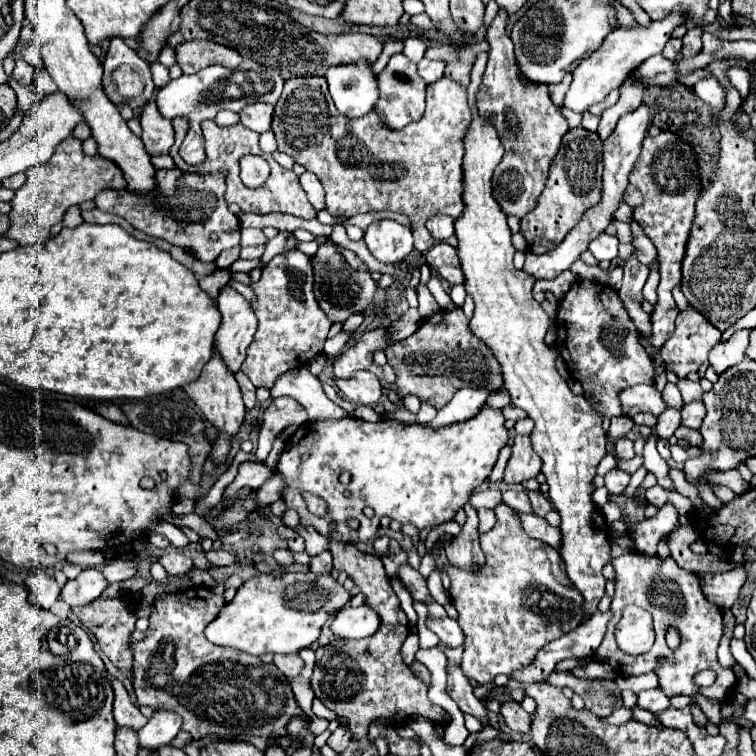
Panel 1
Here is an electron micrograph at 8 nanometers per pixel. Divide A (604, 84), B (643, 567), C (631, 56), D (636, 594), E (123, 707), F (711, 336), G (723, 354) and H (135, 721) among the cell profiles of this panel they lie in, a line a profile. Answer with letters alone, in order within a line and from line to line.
A C
B D
E H
F
G

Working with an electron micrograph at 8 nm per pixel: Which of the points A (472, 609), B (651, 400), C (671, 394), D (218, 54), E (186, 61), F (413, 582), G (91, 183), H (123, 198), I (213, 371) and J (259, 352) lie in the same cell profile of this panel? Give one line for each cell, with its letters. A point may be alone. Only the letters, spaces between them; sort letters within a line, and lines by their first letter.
A
B
C
D E
F
G
H
I
J

